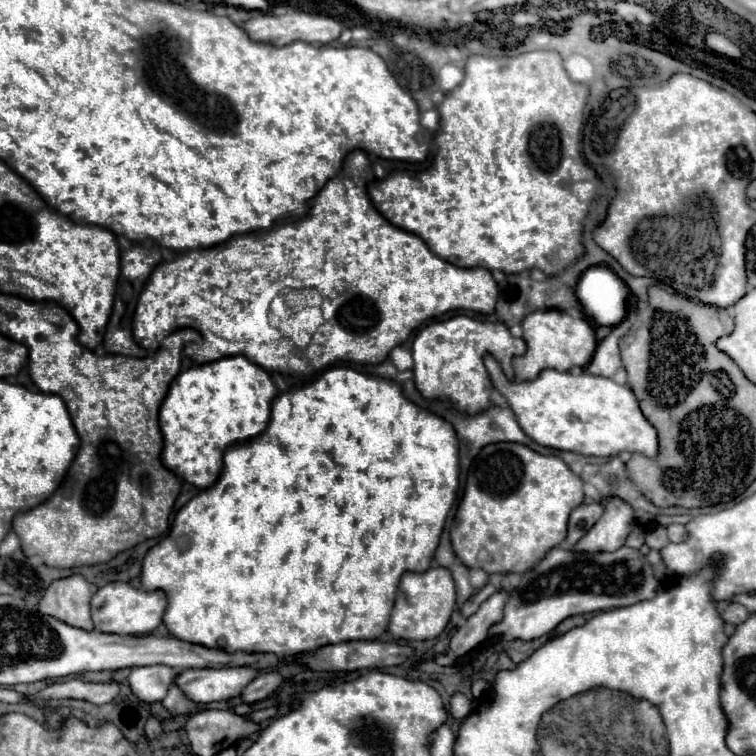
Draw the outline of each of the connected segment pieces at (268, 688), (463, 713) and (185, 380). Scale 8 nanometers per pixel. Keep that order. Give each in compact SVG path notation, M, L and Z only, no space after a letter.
M266 672L266 674L260 674L254 682L250 682L244 692L242 692L242 700L246 704L252 704L252 702L258 702L258 700L264 700L268 694L272 694L282 682L282 676L278 672Z
M454 692L454 694L450 696L450 714L452 714L454 718L462 720L462 718L466 718L466 716L472 712L472 704L474 704L474 700L466 698L466 696L460 694L460 692Z
M244 356L220 358L180 372L172 380L158 416L160 432L164 438L160 454L162 464L184 482L190 482L198 488L212 486L214 478L218 478L222 470L222 450L226 450L226 446L232 446L234 442L246 442L250 438L256 438L258 434L262 434L262 430L266 430L270 420L270 402L276 394L278 390L272 384L266 370L262 370L258 364L252 364Z

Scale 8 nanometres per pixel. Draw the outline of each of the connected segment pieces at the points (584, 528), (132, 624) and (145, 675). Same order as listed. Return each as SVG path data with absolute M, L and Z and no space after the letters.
M598 502L580 504L578 508L574 508L570 514L570 520L568 520L566 542L570 546L574 546L594 526L594 522L598 522L600 516L602 516L602 506Z
M112 582L98 588L98 592L92 596L92 620L98 632L130 634L130 636L150 634L162 624L164 612L166 612L166 594L162 590L146 592L126 582Z
M164 664L154 666L138 666L130 672L130 688L144 702L160 702L164 700L168 688L176 682L178 672Z

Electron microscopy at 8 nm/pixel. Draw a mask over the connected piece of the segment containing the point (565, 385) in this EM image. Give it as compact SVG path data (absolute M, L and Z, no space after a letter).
M490 354L484 356L484 366L490 374L494 388L506 398L508 406L512 408L520 428L540 446L570 450L570 452L578 452L584 456L616 456L624 450L640 452L648 458L654 458L658 454L658 434L656 434L654 426L650 426L650 422L646 422L644 414L640 412L638 400L634 398L634 394L628 386L616 384L612 378L594 376L586 370L582 370L580 374L574 374L574 372L560 372L560 370L552 370L552 368L542 370L534 380L522 380L522 382L508 380L504 376L500 364Z

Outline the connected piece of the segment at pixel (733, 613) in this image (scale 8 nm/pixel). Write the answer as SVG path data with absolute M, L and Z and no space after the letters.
M732 602L724 612L722 612L722 618L724 618L724 622L728 622L728 624L734 624L734 626L738 626L738 624L742 624L746 618L750 616L750 612L742 606L742 604L738 604L738 602Z

